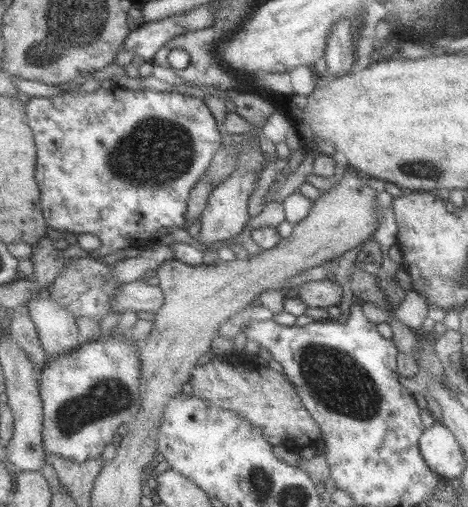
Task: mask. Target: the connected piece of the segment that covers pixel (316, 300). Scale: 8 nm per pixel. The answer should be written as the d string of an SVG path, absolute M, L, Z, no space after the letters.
M330 279L310 281L300 287L300 297L311 308L328 308L334 305L341 306L344 299L344 289L337 281Z

